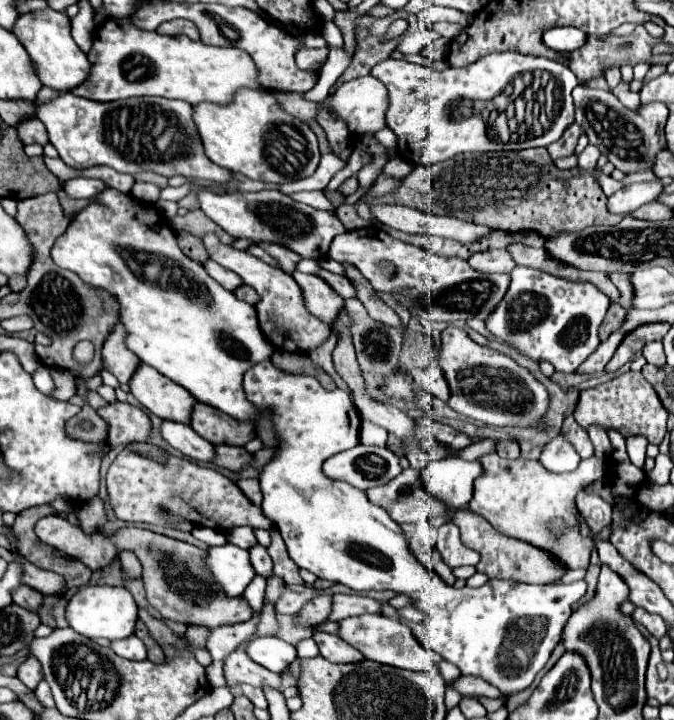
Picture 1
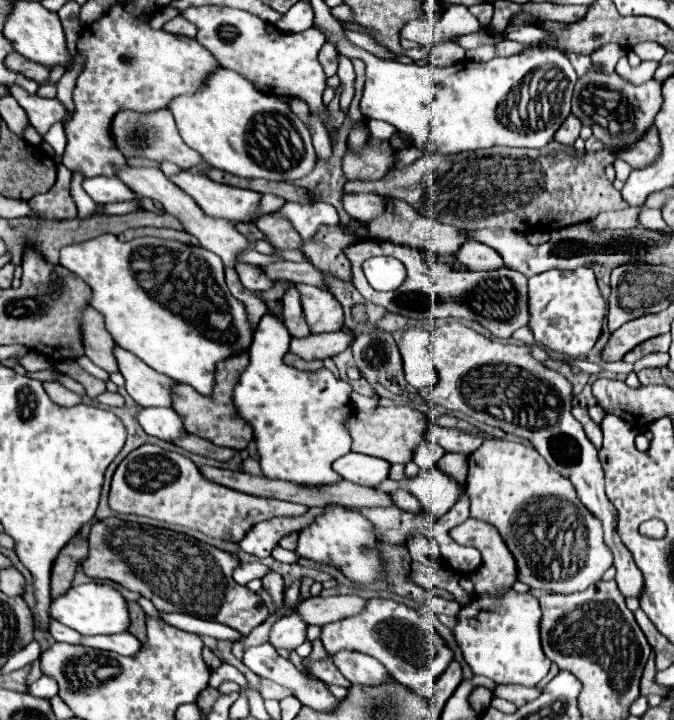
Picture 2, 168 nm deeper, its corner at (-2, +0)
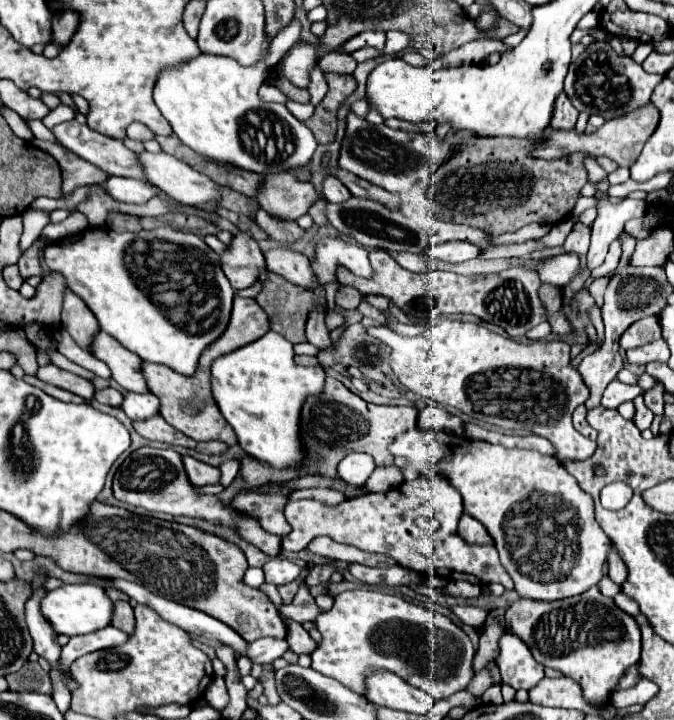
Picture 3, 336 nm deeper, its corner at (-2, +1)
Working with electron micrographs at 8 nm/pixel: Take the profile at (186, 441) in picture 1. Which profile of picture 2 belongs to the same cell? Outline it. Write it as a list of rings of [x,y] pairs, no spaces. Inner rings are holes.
[[[144,407],[136,415],[138,423],[148,435],[154,435],[164,441],[176,439],[176,435],[184,435],[182,419],[170,407]]]

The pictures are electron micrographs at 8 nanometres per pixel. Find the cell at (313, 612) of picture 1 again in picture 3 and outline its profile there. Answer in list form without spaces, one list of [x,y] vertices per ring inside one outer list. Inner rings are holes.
[[[260,638],[248,646],[248,658],[256,664],[270,664],[288,650],[284,638]]]

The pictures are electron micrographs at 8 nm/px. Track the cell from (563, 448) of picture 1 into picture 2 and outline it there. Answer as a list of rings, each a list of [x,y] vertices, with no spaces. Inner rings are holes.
[[[456,321],[432,329],[430,353],[440,377],[434,385],[420,389],[420,395],[442,409],[462,411],[504,433],[528,439],[552,469],[572,481],[580,501],[604,523],[604,543],[614,553],[616,583],[626,597],[640,597],[644,579],[634,565],[632,553],[618,537],[616,509],[608,503],[604,493],[598,449],[586,437],[582,425],[572,419],[572,383],[558,371],[538,363],[526,345],[492,341],[494,336],[476,321],[471,322],[470,327]]]

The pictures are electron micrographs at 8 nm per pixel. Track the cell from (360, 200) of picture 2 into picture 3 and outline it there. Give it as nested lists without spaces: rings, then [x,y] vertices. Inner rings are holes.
[[[326,176],[324,178],[324,196],[328,198],[328,202],[336,202],[336,204],[352,198],[350,190],[336,176]]]

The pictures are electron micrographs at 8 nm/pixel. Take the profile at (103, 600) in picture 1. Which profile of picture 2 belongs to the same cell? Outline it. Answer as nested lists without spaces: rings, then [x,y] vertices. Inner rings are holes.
[[[94,581],[88,585],[70,587],[64,595],[54,599],[50,605],[50,615],[80,635],[110,635],[128,631],[128,607],[124,597],[114,587]]]

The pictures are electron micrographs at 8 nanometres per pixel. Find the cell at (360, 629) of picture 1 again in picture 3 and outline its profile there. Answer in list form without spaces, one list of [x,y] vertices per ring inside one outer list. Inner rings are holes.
[[[350,590],[334,598],[332,610],[316,618],[316,628],[322,634],[322,644],[312,652],[312,668],[324,676],[338,680],[356,694],[364,694],[362,676],[370,668],[384,668],[398,674],[410,686],[424,690],[434,700],[442,700],[458,690],[464,690],[472,674],[474,646],[468,636],[446,616],[432,612],[424,606],[406,602],[400,596],[376,592],[376,590]]]

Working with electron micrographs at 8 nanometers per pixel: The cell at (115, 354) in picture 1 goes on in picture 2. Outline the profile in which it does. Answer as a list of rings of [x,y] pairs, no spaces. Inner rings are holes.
[[[90,305],[84,307],[82,311],[82,319],[80,319],[80,333],[82,333],[82,345],[84,345],[84,355],[96,363],[98,367],[102,367],[108,373],[116,371],[116,361],[112,359],[112,347],[114,341],[108,335],[106,327],[104,327],[104,319],[102,315],[92,309]]]

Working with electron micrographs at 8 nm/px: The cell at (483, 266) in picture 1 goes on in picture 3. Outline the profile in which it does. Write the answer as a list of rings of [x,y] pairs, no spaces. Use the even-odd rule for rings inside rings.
[[[444,242],[436,244],[426,250],[426,254],[434,260],[446,260],[446,262],[466,262],[470,258],[476,258],[482,254],[478,246],[472,246],[470,242]]]

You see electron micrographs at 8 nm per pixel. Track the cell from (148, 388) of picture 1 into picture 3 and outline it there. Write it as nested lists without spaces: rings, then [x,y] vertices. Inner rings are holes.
[[[98,332],[94,342],[92,342],[92,354],[106,362],[112,370],[112,378],[128,392],[150,392],[148,384],[144,382],[144,374],[140,370],[142,360],[128,352],[120,342],[116,342],[112,336],[106,332]]]

